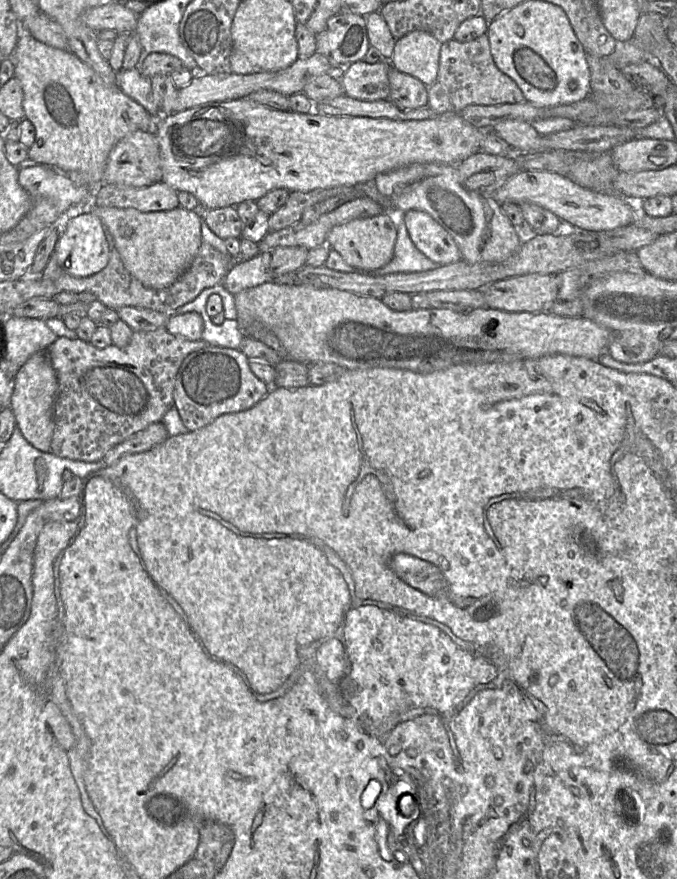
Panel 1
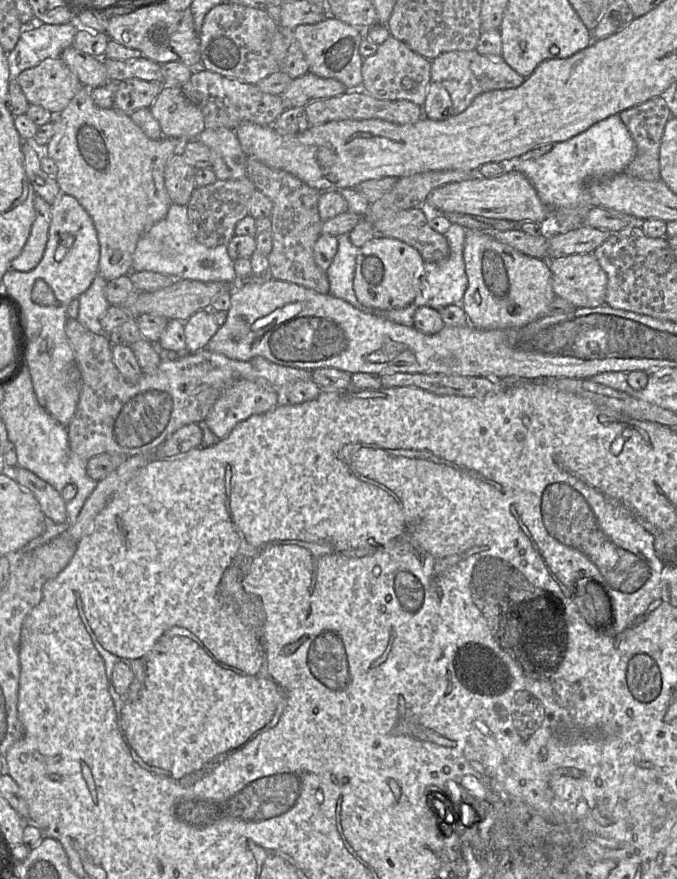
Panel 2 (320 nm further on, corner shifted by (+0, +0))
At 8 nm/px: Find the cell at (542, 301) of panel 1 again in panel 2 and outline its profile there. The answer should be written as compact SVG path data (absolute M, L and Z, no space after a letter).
M593 253L572 254L548 260L556 297L577 308L605 304L607 275Z

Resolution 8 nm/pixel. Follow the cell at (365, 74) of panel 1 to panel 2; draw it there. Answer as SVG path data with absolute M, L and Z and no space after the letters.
M307 72L292 79L285 92L280 94L286 108L305 107L318 99L326 99L347 92L347 87L335 78L320 77Z

